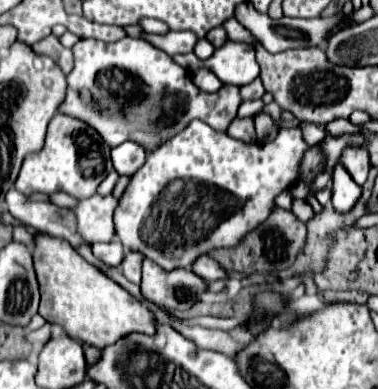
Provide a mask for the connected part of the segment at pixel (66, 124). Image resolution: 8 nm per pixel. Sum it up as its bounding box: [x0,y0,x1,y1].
[16,114,110,200]

